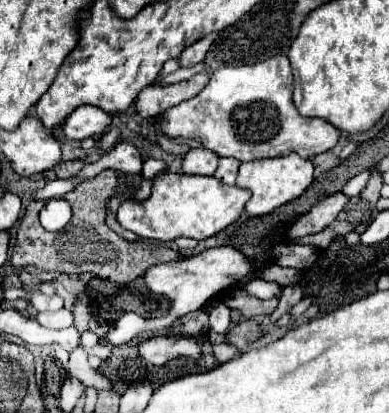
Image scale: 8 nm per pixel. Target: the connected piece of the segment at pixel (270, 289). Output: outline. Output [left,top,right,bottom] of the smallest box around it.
[245,280,283,300]

